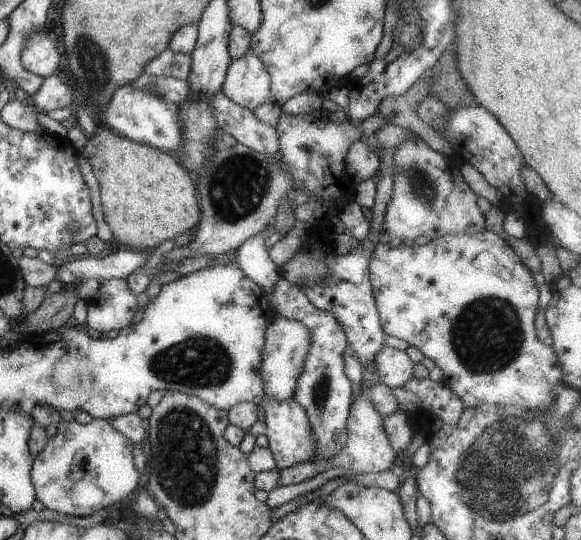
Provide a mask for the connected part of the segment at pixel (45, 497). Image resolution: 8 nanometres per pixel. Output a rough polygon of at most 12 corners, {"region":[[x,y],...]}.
{"region":[[60,418],[32,458],[36,499],[89,516],[133,496],[133,443]]}

